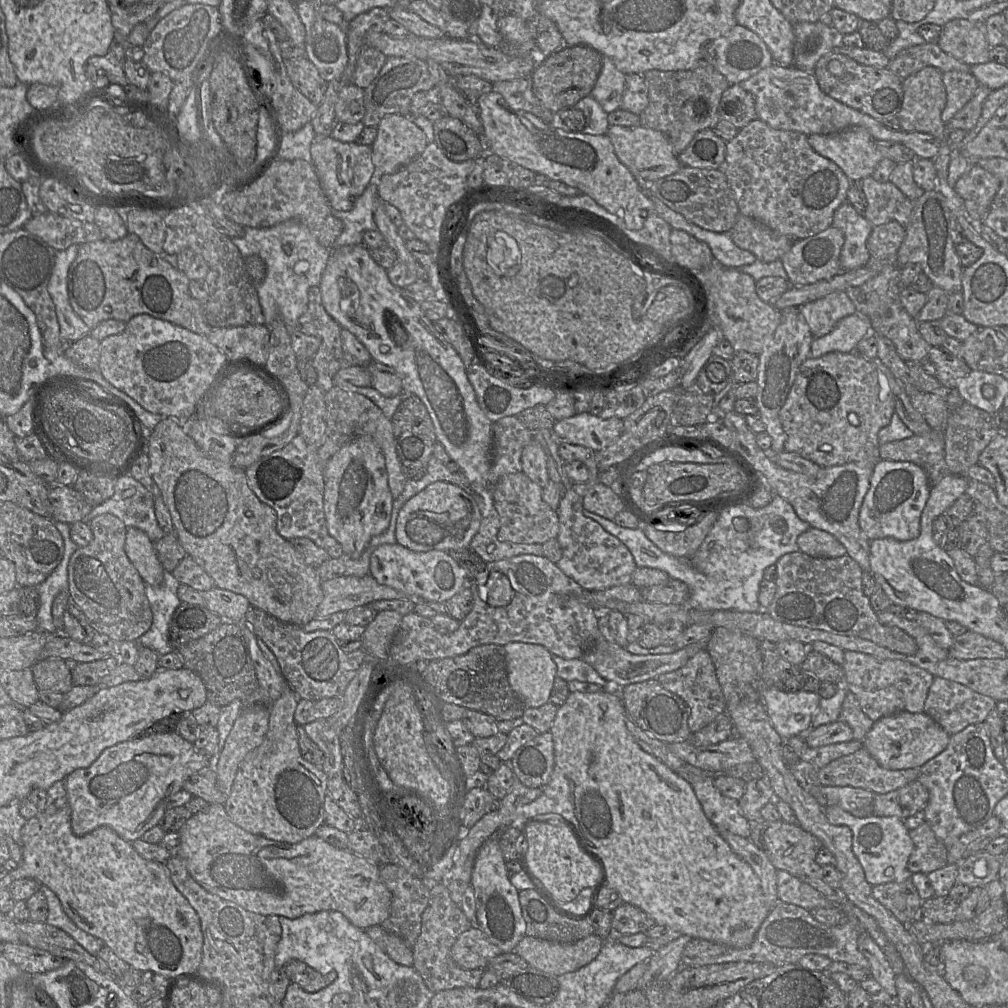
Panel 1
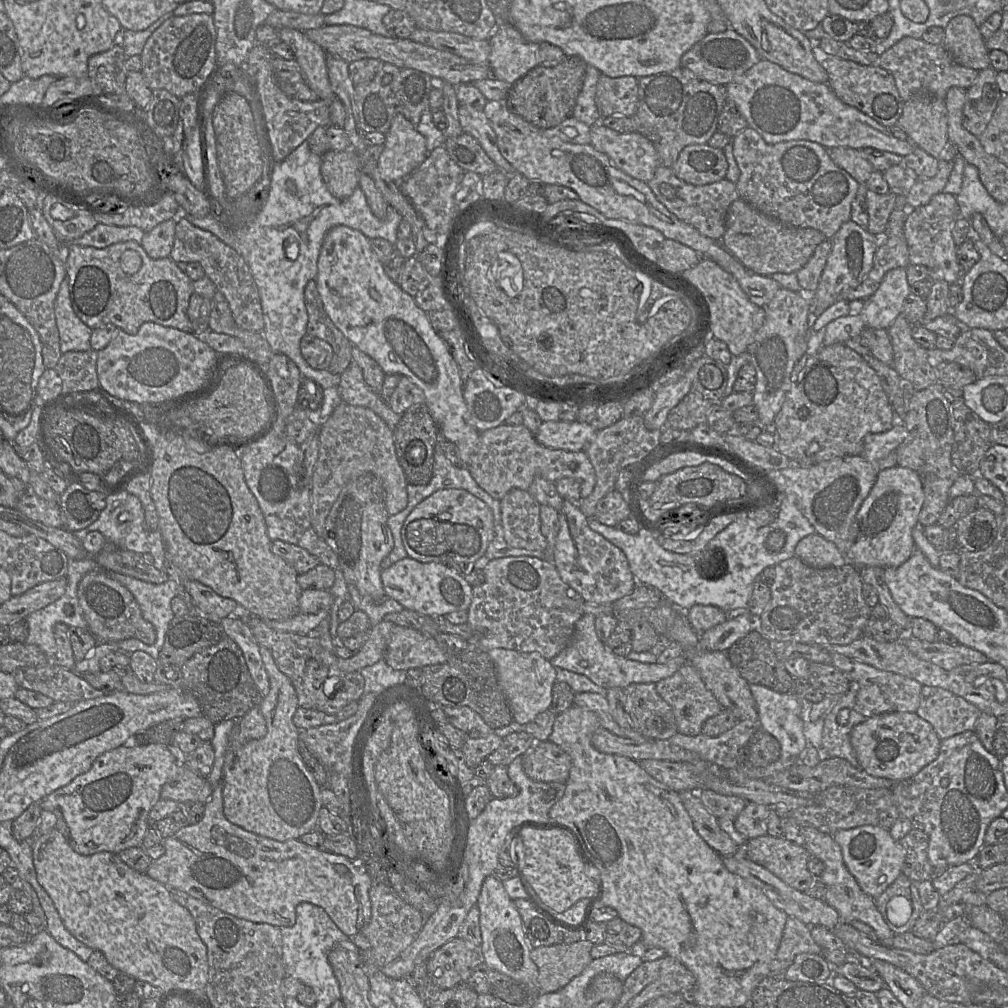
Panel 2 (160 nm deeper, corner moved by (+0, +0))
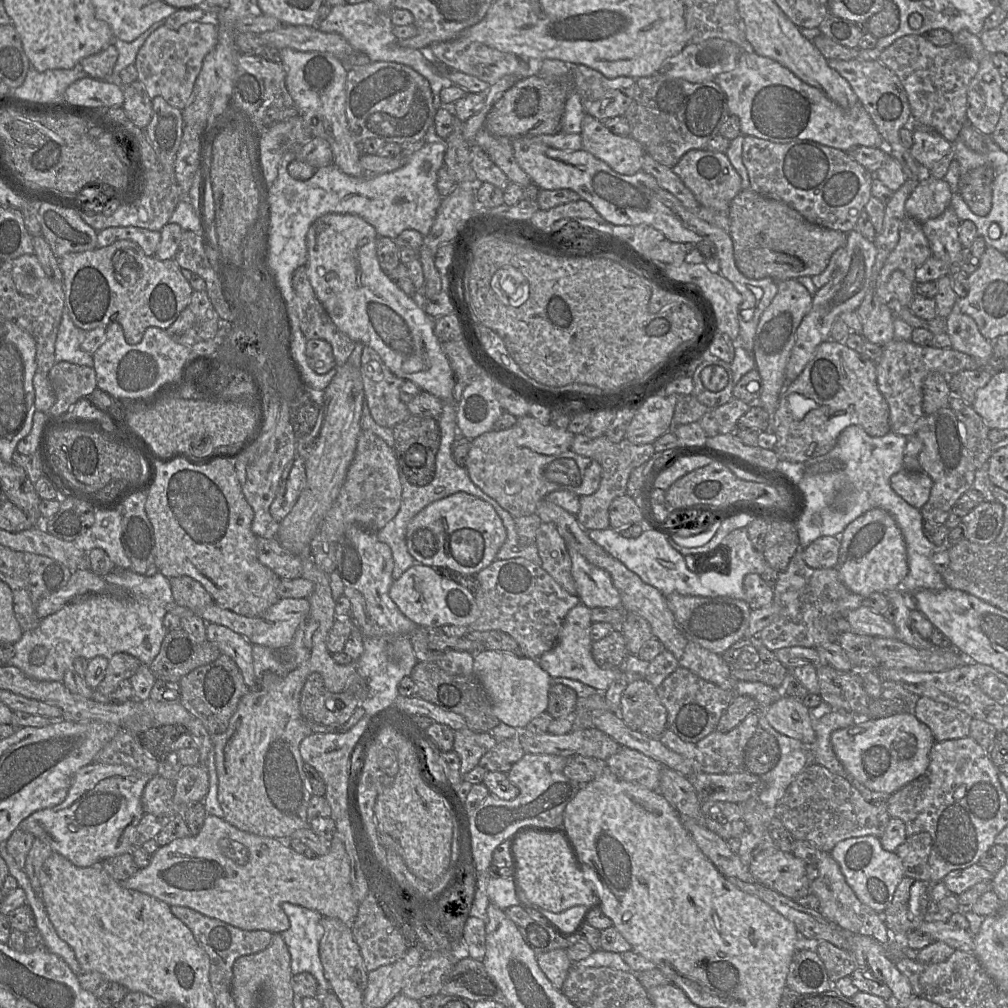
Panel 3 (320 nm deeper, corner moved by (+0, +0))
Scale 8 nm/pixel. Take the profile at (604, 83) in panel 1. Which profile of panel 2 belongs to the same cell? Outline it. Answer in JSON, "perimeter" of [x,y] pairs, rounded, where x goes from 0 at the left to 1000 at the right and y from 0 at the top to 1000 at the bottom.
{"perimeter":[[[582,64],[577,88],[571,98],[567,115],[587,126],[596,120],[596,115],[590,102],[593,78],[596,71],[589,65]]]}

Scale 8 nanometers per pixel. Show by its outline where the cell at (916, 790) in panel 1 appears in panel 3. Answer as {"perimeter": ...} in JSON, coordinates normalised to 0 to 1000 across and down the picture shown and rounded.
{"perimeter":[[[809,757],[801,759],[789,772],[768,801],[768,804],[769,809],[776,815],[777,819],[790,833],[801,834],[813,844],[821,846],[824,846],[830,836],[841,831],[862,828],[874,831],[883,813],[878,796],[857,793],[854,787],[841,774]]]}

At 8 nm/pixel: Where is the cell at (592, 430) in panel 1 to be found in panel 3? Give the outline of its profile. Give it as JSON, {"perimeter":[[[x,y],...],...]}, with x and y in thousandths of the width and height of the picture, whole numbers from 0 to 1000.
{"perimeter":[[[527,412],[513,414],[512,422],[519,427],[518,433],[514,435],[514,441],[539,451],[550,451],[563,447],[571,432],[563,426],[556,426],[548,421],[539,422]]]}

